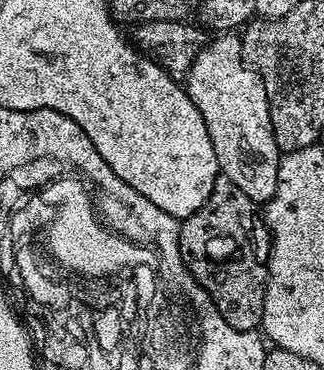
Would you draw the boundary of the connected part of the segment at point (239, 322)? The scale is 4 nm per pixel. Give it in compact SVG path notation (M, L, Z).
M223 175L216 178L208 202L180 221L180 254L191 280L208 292L222 319L235 329L261 328L269 248L270 234L257 202Z

